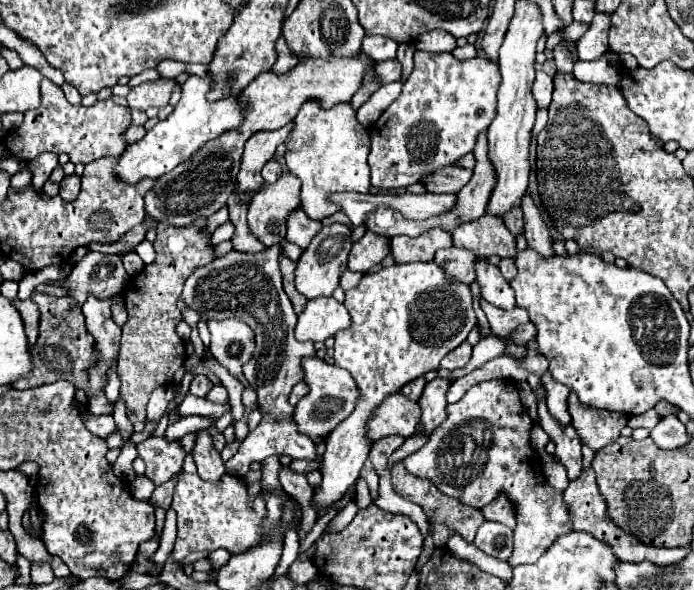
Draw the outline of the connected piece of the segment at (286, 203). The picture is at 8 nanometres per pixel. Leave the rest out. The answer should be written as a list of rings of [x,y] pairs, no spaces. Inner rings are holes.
[[[282,173],[272,185],[264,185],[248,205],[248,225],[264,245],[278,245],[286,237],[286,221],[300,207],[300,179]]]

